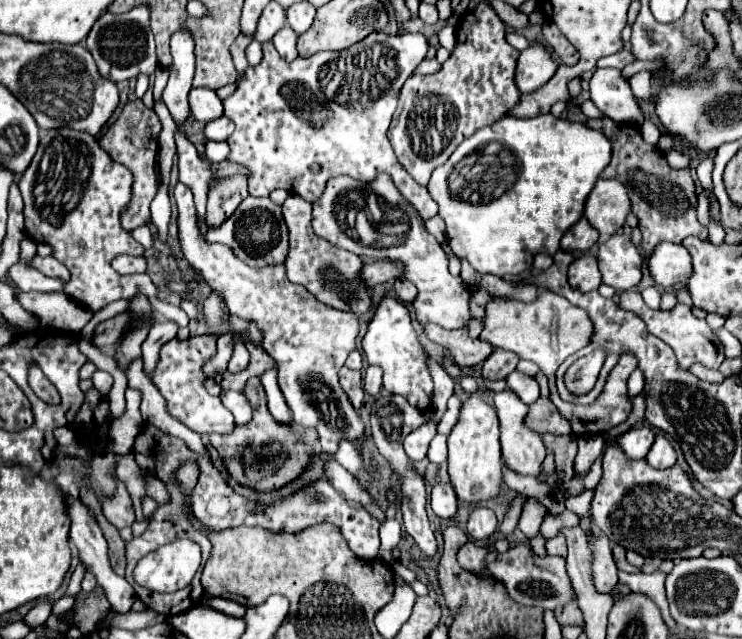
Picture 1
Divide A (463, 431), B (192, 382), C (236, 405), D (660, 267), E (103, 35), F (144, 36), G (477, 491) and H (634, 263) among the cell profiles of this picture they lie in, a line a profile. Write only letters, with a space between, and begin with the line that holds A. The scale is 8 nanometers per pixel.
A G
B
C
D
E F
H

